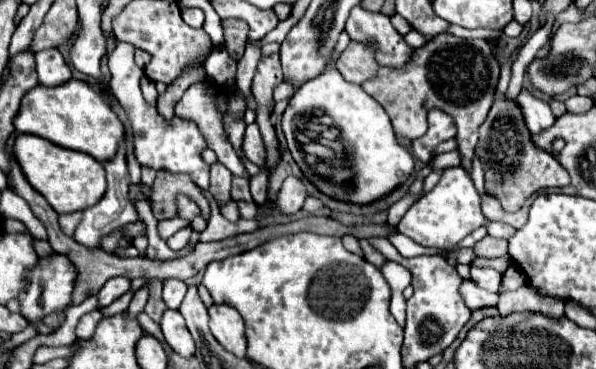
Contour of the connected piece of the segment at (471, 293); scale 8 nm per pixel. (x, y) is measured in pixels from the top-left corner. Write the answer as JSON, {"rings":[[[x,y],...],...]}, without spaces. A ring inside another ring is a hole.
{"rings":[[[463,279],[463,281],[461,281],[461,295],[463,295],[465,303],[467,303],[471,309],[497,305],[499,301],[497,293],[489,292],[479,287],[473,287],[473,281],[469,281],[469,279]]]}

